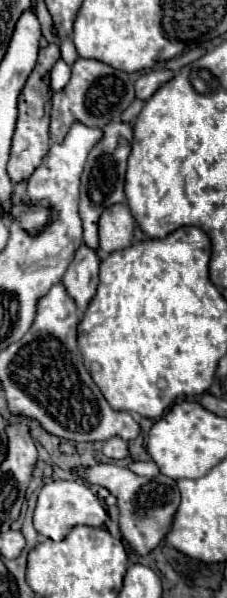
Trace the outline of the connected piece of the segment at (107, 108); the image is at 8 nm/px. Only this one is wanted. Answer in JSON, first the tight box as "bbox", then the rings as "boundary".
{"bbox":[50,57,134,143],"boundary":[[[78,57],[72,65],[72,77],[68,85],[52,95],[52,111],[50,111],[50,135],[52,141],[60,143],[72,121],[80,119],[90,127],[104,127],[112,121],[120,119],[120,113],[134,101],[134,83],[128,73],[118,71],[96,59]]]}

